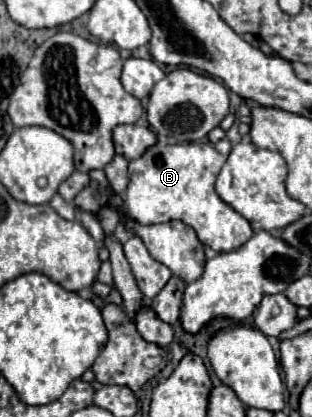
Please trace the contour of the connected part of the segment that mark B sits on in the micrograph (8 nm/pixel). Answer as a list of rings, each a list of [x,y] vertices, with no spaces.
[[[210,143],[150,147],[142,157],[132,159],[128,165],[130,185],[122,195],[126,213],[140,225],[180,219],[198,233],[206,247],[212,247],[218,253],[242,247],[252,237],[252,227],[214,191],[214,181],[224,163],[226,157],[220,155]]]

